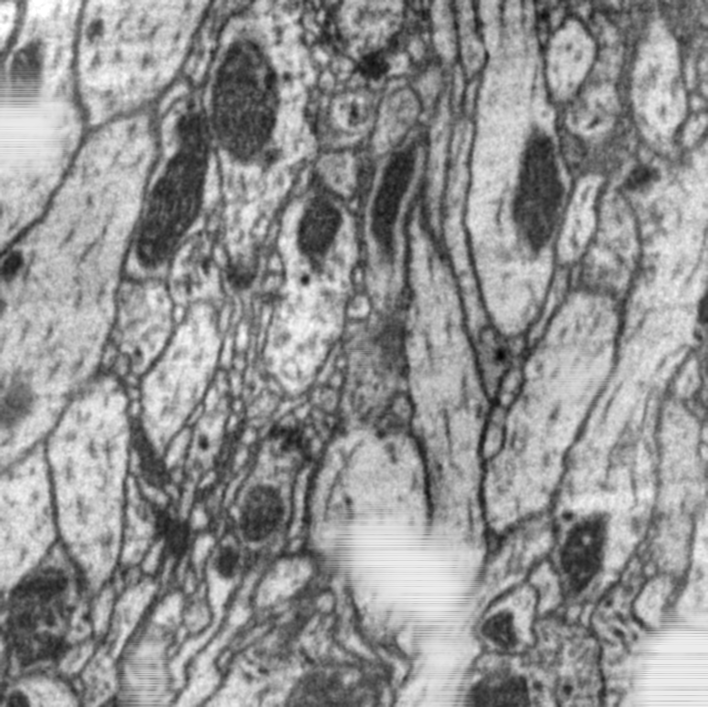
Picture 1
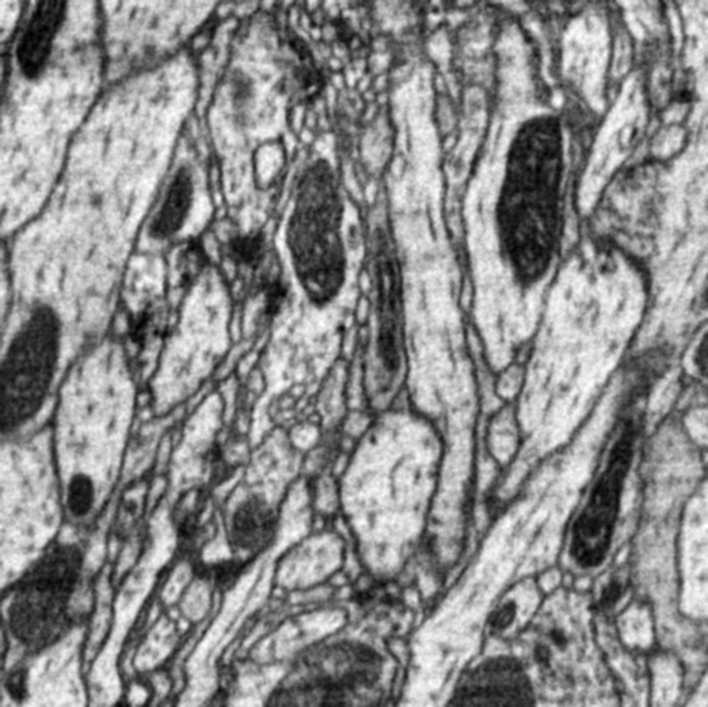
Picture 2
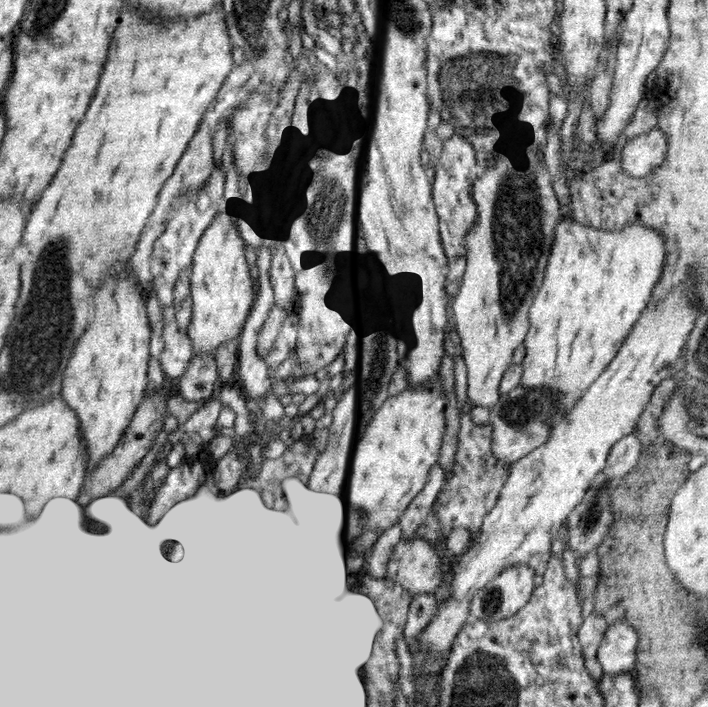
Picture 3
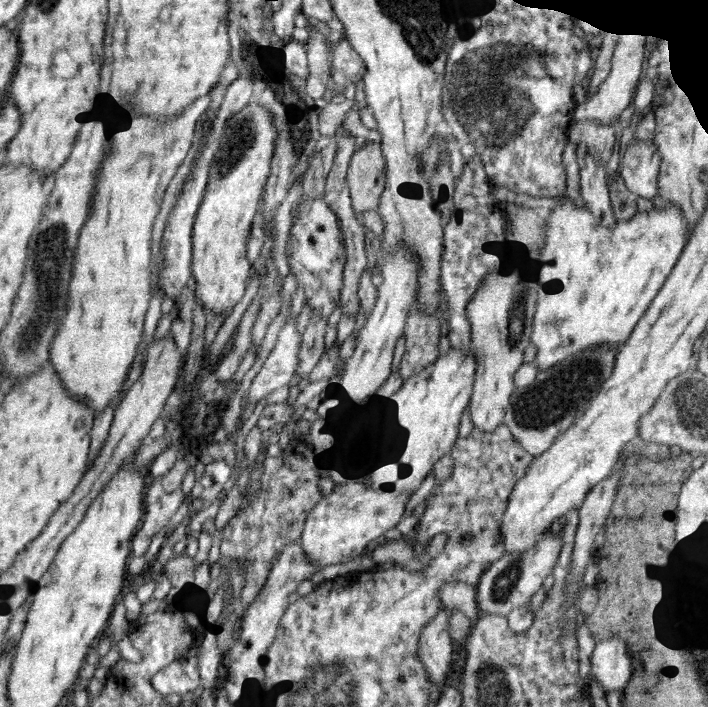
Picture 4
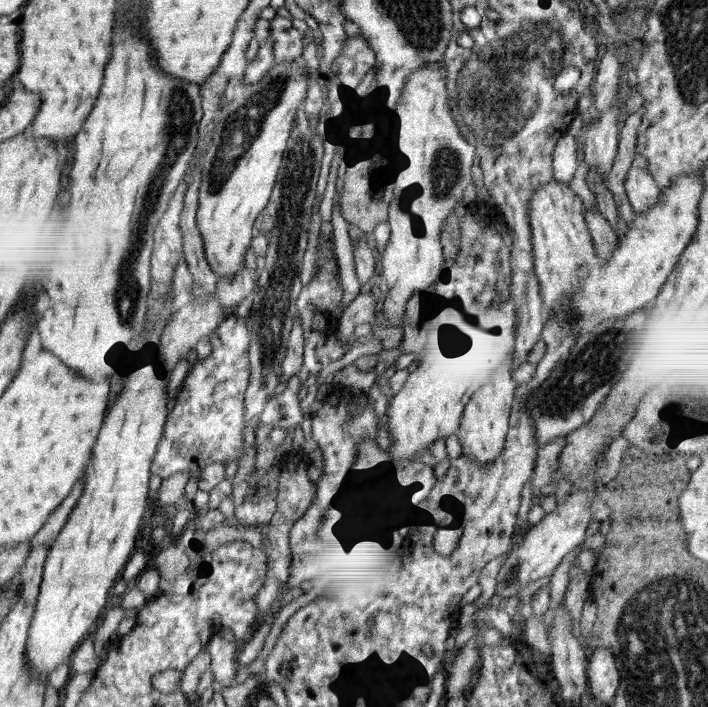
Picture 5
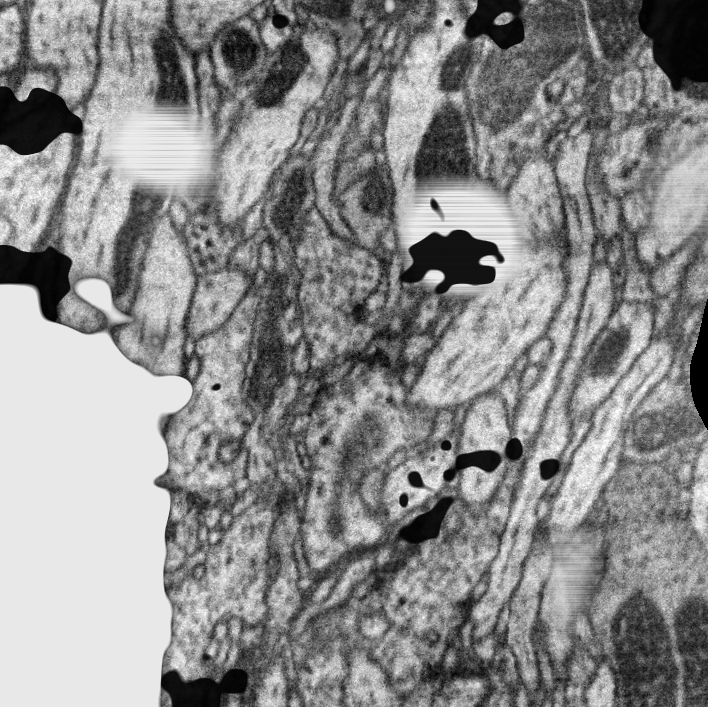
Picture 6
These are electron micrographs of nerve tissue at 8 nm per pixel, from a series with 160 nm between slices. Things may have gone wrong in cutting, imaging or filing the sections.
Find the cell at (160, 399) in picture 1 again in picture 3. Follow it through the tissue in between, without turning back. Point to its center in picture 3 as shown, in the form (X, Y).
(222, 290)

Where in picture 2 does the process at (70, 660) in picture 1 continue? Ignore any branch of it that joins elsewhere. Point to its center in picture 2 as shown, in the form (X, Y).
(100, 620)

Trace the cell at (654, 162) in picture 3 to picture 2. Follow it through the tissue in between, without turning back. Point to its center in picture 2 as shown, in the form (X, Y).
(666, 143)

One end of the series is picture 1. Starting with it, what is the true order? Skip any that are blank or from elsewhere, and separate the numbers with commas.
1, 2, 3, 4, 5, 6

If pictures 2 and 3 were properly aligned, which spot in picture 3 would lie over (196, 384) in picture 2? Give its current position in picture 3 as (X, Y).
(206, 385)

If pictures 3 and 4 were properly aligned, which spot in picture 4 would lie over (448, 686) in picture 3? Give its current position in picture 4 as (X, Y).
(458, 687)

